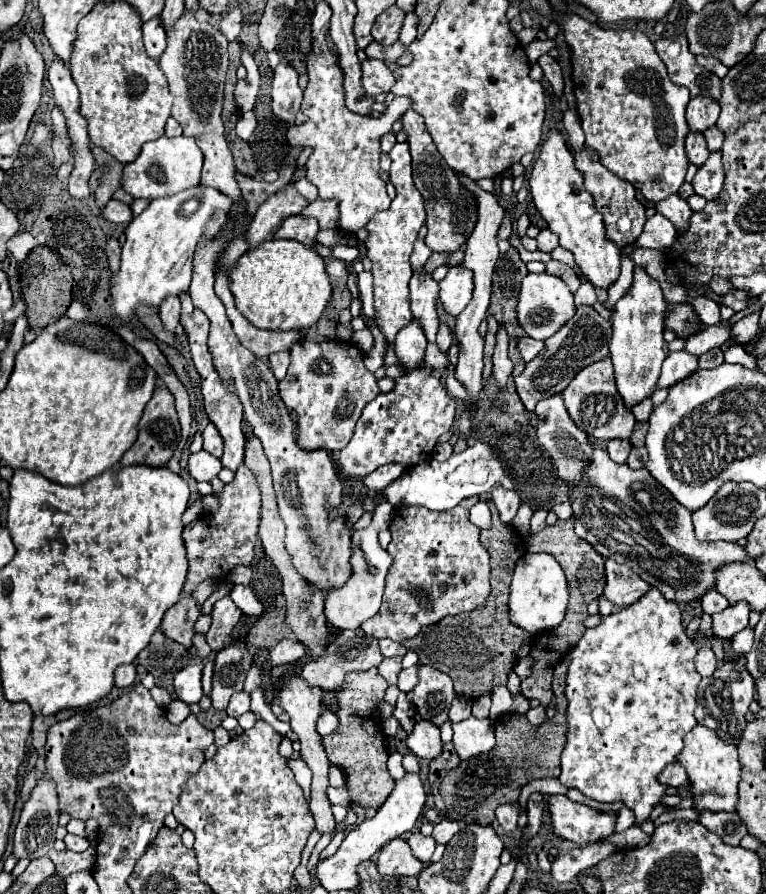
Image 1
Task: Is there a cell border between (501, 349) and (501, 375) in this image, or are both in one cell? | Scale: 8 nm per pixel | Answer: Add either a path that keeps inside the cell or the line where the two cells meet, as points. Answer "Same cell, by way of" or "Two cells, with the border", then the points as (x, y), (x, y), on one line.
Same cell, by way of (501, 362)

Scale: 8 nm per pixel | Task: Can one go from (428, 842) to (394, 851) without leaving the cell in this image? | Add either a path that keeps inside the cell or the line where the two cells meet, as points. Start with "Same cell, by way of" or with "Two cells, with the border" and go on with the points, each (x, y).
Two cells, with the border (407, 840), (408, 845), (410, 845), (410, 847), (412, 848), (412, 853), (418, 859), (420, 859), (422, 863), (427, 864)

